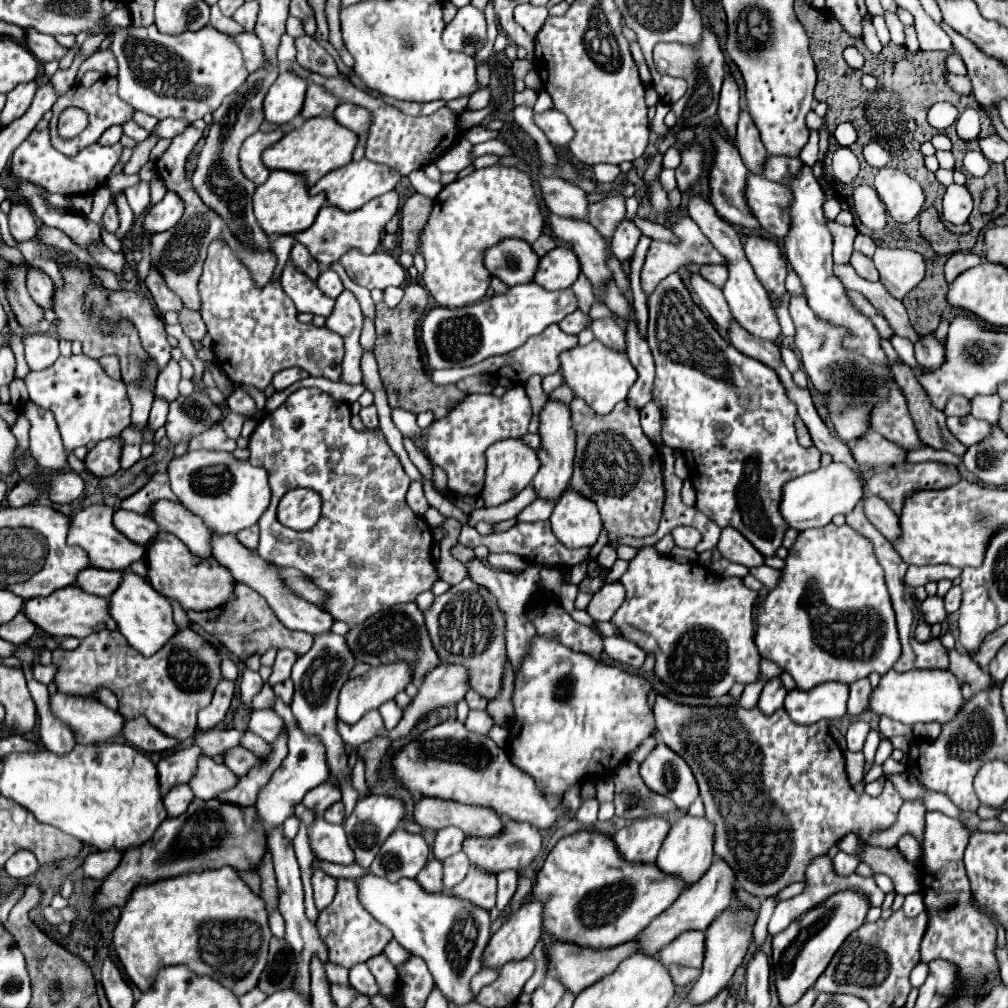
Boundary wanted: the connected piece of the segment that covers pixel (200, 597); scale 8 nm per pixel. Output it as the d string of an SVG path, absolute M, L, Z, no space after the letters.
M158 534L148 546L148 580L154 590L168 598L176 598L184 610L214 610L234 600L236 580L230 570L212 558L200 558L184 546L174 534Z

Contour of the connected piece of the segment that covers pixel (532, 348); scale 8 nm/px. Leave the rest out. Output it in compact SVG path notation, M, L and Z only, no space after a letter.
M552 324L548 326L542 334L530 338L526 344L522 344L520 348L508 352L508 354L502 354L502 356L492 356L476 366L470 366L470 368L446 368L446 370L434 370L432 372L432 378L436 384L456 384L458 380L466 378L466 376L472 376L472 374L490 374L490 376L504 376L504 378L510 378L514 384L524 384L532 374L540 374L540 376L548 376L548 374L554 374L558 372L560 368L560 362L558 362L558 354L564 352L564 350L570 350L578 344L578 338L572 336L572 334L564 334L558 324Z

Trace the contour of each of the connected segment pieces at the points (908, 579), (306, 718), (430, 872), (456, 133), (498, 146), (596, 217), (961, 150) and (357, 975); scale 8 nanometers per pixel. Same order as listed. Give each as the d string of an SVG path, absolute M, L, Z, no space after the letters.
M948 564L921 567L911 565L908 567L906 576L904 576L904 584L910 588L916 588L916 586L922 586L922 584L932 582L932 580L942 580L942 578L954 580L958 576L960 576L960 570L954 566L948 566Z
M324 632L324 634L314 636L312 648L304 656L298 656L298 660L292 668L292 682L294 682L294 698L290 704L292 712L298 720L300 730L306 736L318 738L322 742L322 746L326 748L328 766L342 784L345 819L352 814L352 810L356 806L358 792L346 780L350 768L348 768L348 756L344 754L344 742L336 732L336 706L338 706L338 692L344 686L344 682L348 680L348 672L352 670L354 664L356 664L356 660L352 658L352 652L344 646L344 636Z
M432 858L432 860L422 868L422 872L416 876L416 880L418 880L418 884L420 884L426 892L430 892L430 894L444 890L444 886L442 886L442 862L438 862L438 860Z
M296 62L292 64L292 70L298 76L306 78L308 82L316 82L316 84L326 86L332 94L336 94L338 98L342 98L342 102L348 102L350 100L350 102L360 104L366 110L370 110L374 114L374 118L372 118L370 138L368 138L368 144L366 144L366 156L372 162L386 164L386 166L394 168L402 176L408 176L412 170L418 170L418 168L424 168L424 166L432 164L436 158L440 158L444 152L448 152L456 144L456 140L460 138L460 134L464 132L464 128L462 128L462 114L464 112L454 112L454 110L450 110L450 108L444 106L438 112L434 112L432 116L414 118L414 116L408 116L408 114L400 112L394 106L388 106L380 98L374 98L368 92L352 86L350 82L346 82L340 76L336 76L336 78L324 78L320 74L310 74L308 70L302 70L302 66L298 66Z
M490 140L490 142L482 142L476 144L472 150L472 156L484 156L484 154L496 154L496 156L514 156L514 150L508 146L508 142L504 140Z
M616 186L612 192L608 192L606 198L600 202L594 202L590 206L590 224L600 230L604 238L612 238L616 224L626 216L624 208L624 196L622 196L622 186Z
M958 140L958 142L952 142L954 144L954 158L956 158L956 168L964 172L964 166L962 166L962 158L968 150L978 150L978 142L976 140Z
M358 964L356 968L352 968L352 970L350 970L350 980L352 980L354 988L358 988L360 992L370 992L370 990L366 988L366 986L368 986L368 984L366 984L366 980L368 980L370 985L374 984L374 986L377 986L372 972L368 970L368 966L366 966L366 964Z

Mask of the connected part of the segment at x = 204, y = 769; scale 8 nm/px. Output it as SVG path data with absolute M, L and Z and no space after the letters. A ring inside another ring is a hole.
M202 754L188 786L192 788L196 798L210 800L216 798L222 790L228 790L228 786L234 786L236 780L238 776L234 776L224 764L216 764L210 756Z

